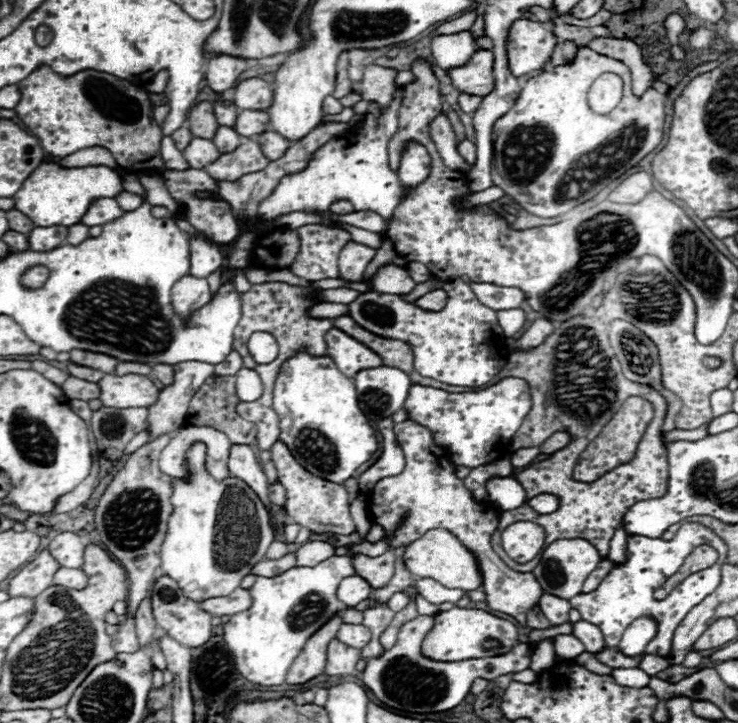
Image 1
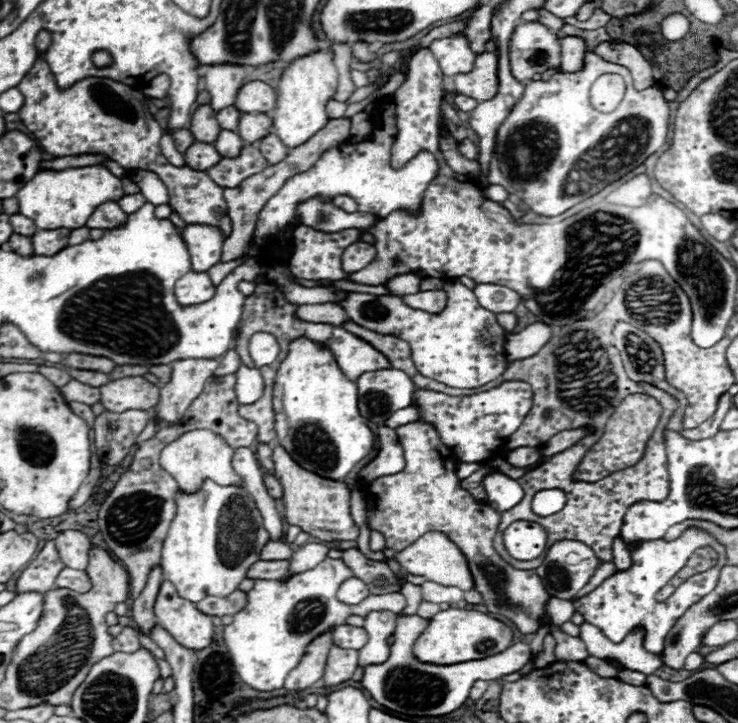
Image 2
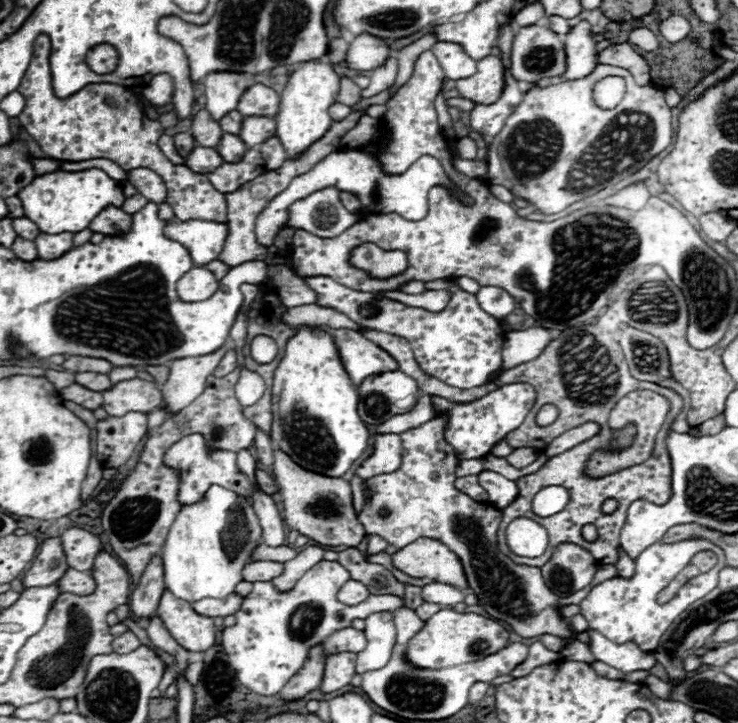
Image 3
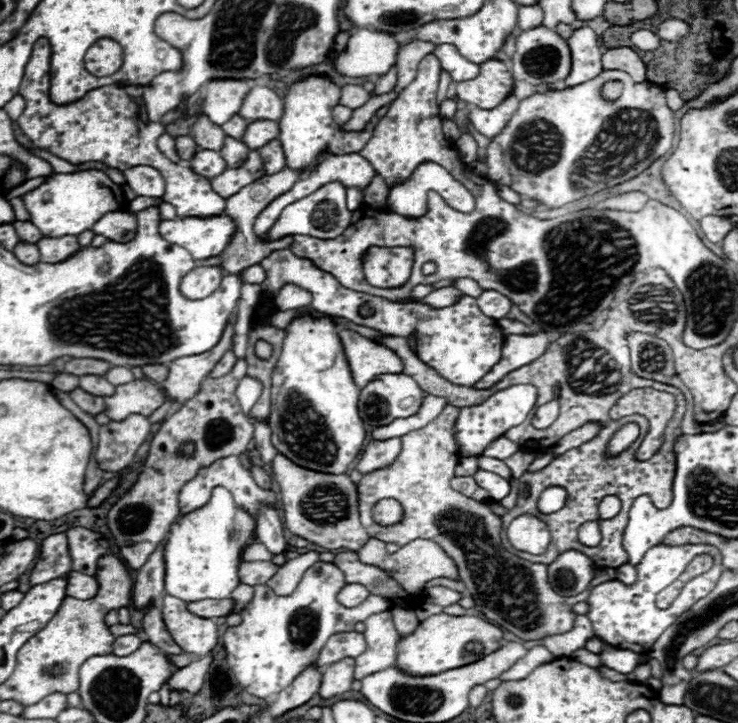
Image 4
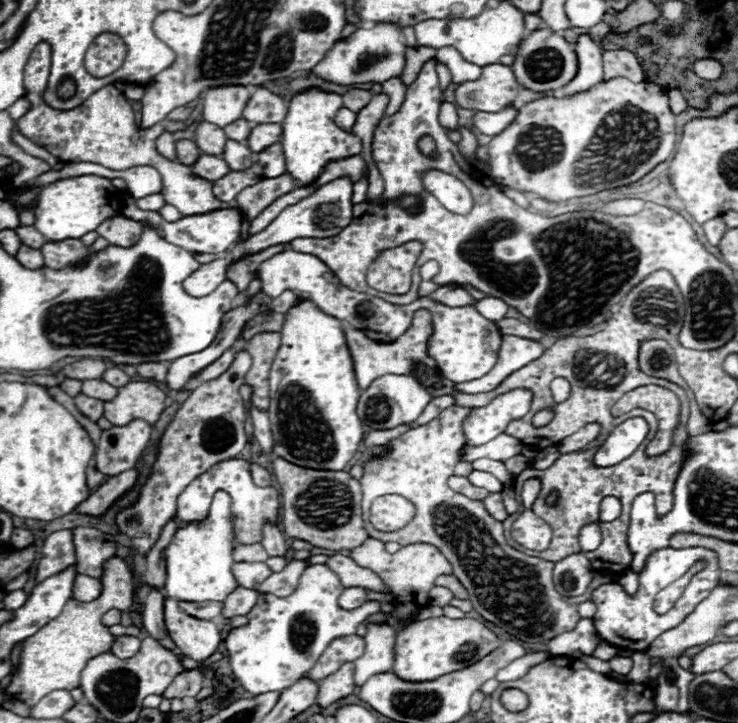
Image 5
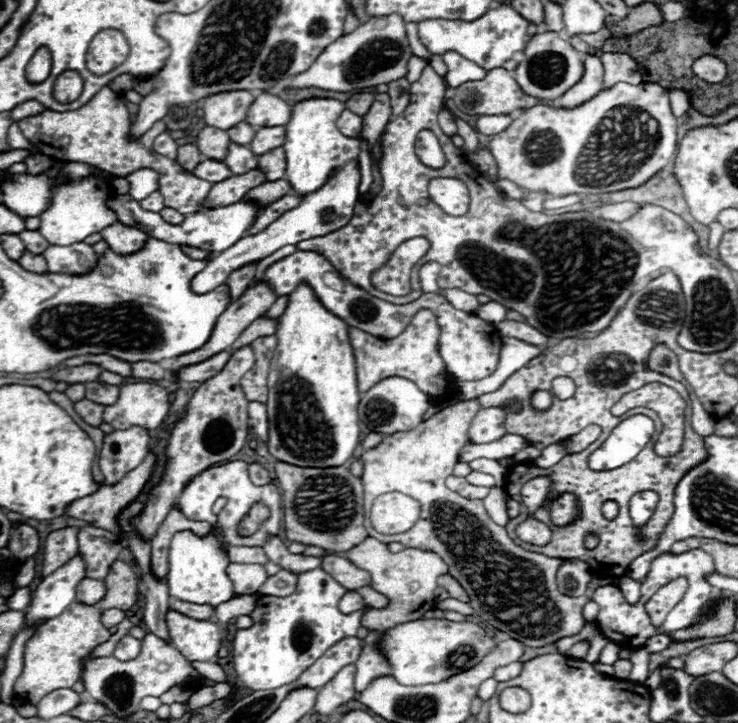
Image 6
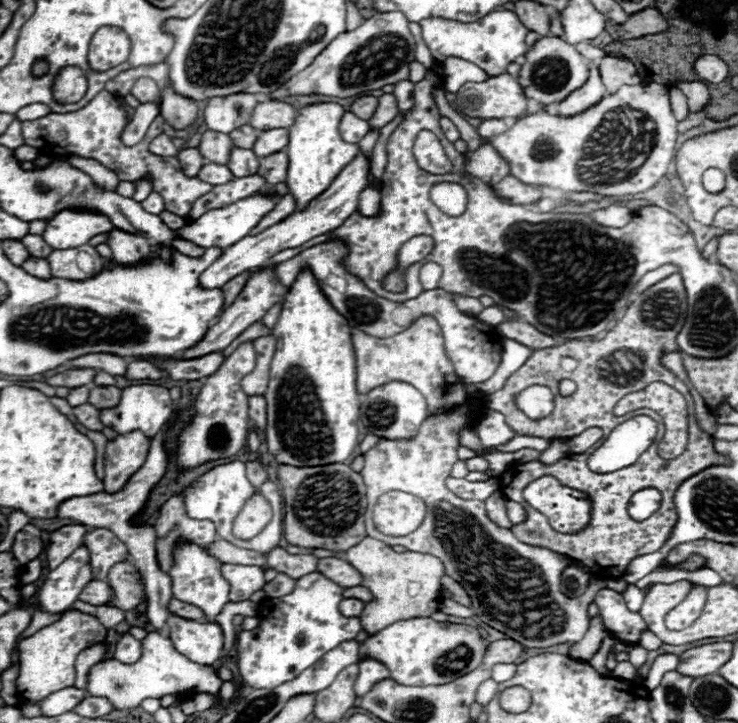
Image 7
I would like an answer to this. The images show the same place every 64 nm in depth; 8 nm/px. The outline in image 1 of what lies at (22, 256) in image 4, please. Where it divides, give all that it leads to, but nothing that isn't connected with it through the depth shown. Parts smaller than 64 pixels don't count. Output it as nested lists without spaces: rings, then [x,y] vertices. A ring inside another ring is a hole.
[[[8,232],[6,234],[6,240],[4,240],[12,250],[16,252],[26,252],[30,250],[30,244],[28,244],[28,236],[26,234],[20,234],[20,232]]]

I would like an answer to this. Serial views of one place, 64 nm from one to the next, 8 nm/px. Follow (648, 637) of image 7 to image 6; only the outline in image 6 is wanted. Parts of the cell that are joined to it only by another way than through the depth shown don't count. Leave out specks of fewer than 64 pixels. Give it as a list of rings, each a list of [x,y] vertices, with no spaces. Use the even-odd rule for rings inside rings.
[[[658,634],[658,636],[650,636],[650,638],[646,640],[644,648],[646,648],[648,652],[660,652],[660,650],[668,648],[670,644],[672,644],[672,640],[670,640],[668,636],[664,636],[664,634]]]

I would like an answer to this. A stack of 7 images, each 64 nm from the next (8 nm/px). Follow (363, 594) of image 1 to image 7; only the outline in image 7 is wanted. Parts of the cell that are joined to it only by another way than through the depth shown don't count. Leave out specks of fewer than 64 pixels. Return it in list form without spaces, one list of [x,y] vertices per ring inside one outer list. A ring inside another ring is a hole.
[[[344,598],[342,604],[340,604],[340,612],[342,612],[344,616],[348,616],[348,618],[360,616],[362,610],[364,610],[364,602],[358,600],[358,598]]]

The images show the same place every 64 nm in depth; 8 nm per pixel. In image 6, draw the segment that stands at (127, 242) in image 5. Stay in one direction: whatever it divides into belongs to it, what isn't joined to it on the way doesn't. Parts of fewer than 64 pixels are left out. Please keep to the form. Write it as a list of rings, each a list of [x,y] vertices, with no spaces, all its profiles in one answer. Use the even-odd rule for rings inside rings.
[[[118,222],[106,228],[106,232],[100,232],[106,240],[106,244],[120,256],[134,254],[144,248],[148,236],[138,228],[122,228]]]

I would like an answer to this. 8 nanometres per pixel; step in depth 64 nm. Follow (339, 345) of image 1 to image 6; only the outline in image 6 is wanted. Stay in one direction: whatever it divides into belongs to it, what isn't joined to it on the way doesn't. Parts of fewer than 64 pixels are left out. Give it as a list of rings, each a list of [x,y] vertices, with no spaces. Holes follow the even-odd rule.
[[[420,310],[414,316],[414,320],[408,324],[406,332],[402,332],[400,336],[390,338],[390,340],[370,336],[370,334],[356,330],[356,328],[348,328],[348,334],[350,334],[354,358],[356,358],[356,374],[358,374],[360,392],[368,392],[374,384],[378,384],[384,378],[400,376],[400,378],[408,378],[414,384],[418,384],[418,388],[422,392],[426,392],[426,396],[434,404],[454,396],[456,380],[450,376],[450,372],[438,352],[440,328],[438,328],[436,318],[430,310]]]

